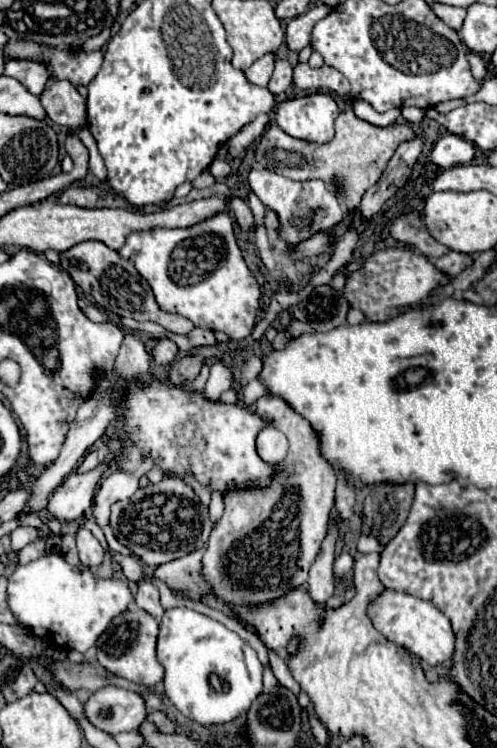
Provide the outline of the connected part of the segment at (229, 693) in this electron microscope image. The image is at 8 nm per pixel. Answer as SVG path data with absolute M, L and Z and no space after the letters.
M187 607L165 611L159 623L157 661L165 669L167 699L179 713L199 725L219 725L237 719L263 689L263 666L251 646L223 623Z

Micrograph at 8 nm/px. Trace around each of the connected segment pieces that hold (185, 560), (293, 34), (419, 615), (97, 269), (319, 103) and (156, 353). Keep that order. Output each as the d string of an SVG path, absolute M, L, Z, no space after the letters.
M205 549L193 551L181 559L175 559L171 563L159 565L153 573L153 577L165 581L173 593L185 591L189 599L199 601L203 595L213 595L209 583L201 577L201 557Z
M317 5L309 11L305 11L303 15L291 19L287 23L287 29L285 29L285 41L287 41L287 49L289 51L295 51L299 53L301 49L305 49L311 41L311 31L315 27L317 21L321 21L323 17L327 17L331 13L331 7L327 5Z
M383 589L367 607L367 615L371 617L375 629L383 633L391 643L407 649L415 657L419 657L423 663L429 663L431 667L445 667L451 663L453 657L453 645L455 645L455 633L451 629L449 619L429 601L423 601L419 597L399 593L393 589Z
M83 241L83 243L71 247L69 251L63 251L61 253L61 267L105 311L111 311L119 317L131 317L131 319L137 319L137 321L155 321L175 335L187 335L189 331L195 329L195 325L191 321L187 321L185 317L161 311L159 305L155 303L151 287L137 273L137 269L127 259L119 257L117 251L109 249L101 241Z
M325 93L289 99L275 109L275 121L287 135L313 143L331 141L337 115L339 107L335 99Z
M153 337L153 361L159 367L167 367L175 361L175 357L179 355L179 347L171 341L171 339L155 339Z

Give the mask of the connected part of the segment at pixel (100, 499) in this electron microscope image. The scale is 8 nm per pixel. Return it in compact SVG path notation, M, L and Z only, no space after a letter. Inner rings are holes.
M149 458L141 463L137 470L131 474L121 473L121 471L113 471L109 477L103 479L97 495L95 495L95 521L97 525L105 531L105 537L107 537L107 543L113 551L117 553L123 553L123 555L133 555L127 547L123 547L111 527L109 527L109 511L111 511L111 505L117 503L119 499L127 497L127 495L133 495L137 489L139 489L139 480L145 474L152 470L155 466L153 459Z

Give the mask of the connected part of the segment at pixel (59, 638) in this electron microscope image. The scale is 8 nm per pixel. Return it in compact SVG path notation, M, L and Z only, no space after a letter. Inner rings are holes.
M61 551L45 553L27 565L19 563L9 575L7 583L9 609L15 615L19 627L47 643L81 653L95 645L113 617L127 611L133 599L135 595L125 577L101 579L91 567L79 569L67 563Z

